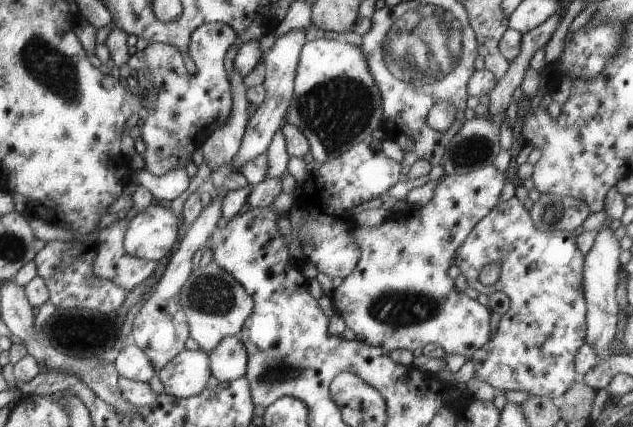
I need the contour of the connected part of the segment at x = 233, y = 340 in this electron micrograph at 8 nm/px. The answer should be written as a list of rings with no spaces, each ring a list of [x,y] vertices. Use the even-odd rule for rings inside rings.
[[[240,333],[222,338],[208,355],[211,374],[220,382],[231,382],[246,376],[249,357]]]

